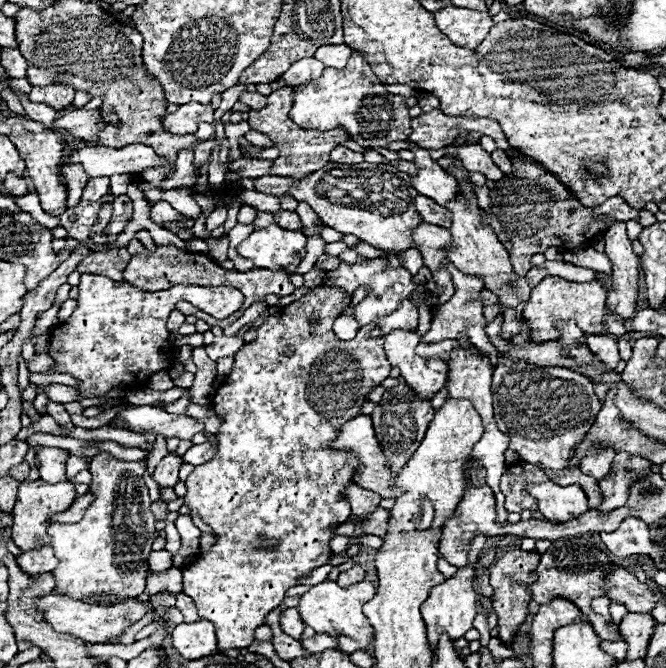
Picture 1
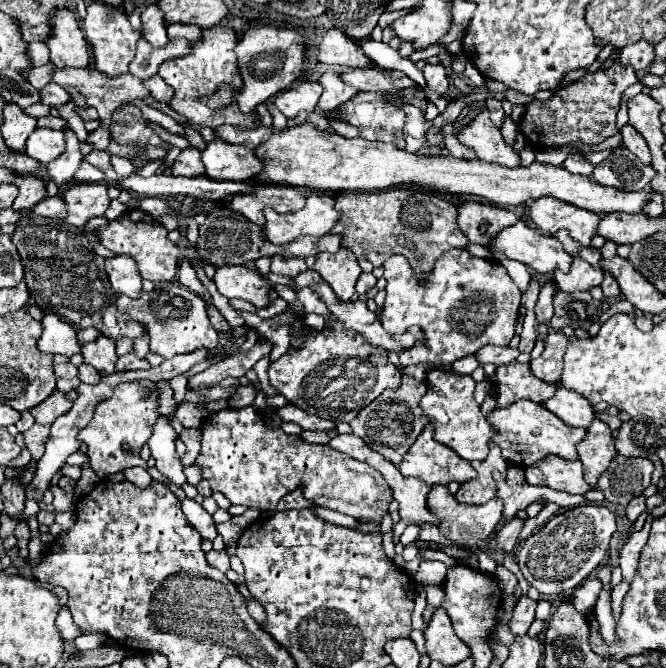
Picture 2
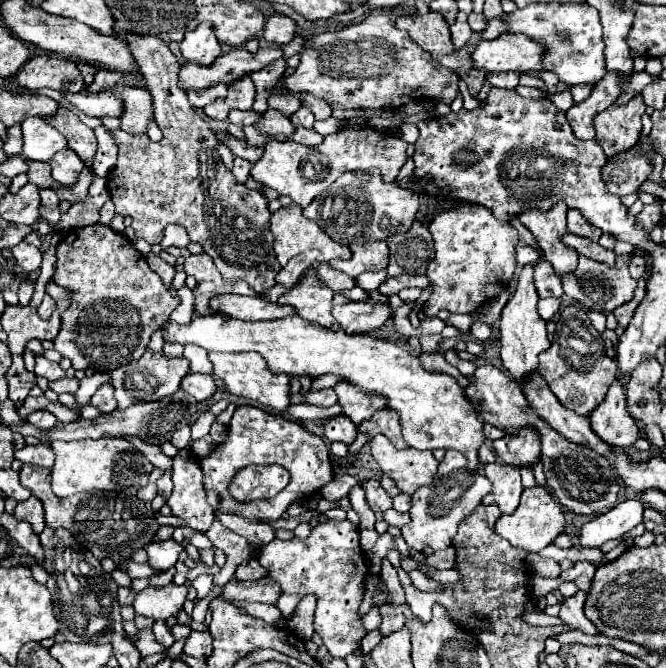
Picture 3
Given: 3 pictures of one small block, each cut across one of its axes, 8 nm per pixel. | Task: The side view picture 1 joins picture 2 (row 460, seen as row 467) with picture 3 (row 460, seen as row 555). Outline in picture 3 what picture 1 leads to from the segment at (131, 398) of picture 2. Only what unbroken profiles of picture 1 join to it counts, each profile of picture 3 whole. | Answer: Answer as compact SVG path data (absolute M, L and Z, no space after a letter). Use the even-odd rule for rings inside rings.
M86 438L72 442L58 440L50 446L56 454L56 462L52 466L52 492L60 498L84 490L114 490L134 496L136 490L148 484L148 476L154 468L150 460L124 438Z

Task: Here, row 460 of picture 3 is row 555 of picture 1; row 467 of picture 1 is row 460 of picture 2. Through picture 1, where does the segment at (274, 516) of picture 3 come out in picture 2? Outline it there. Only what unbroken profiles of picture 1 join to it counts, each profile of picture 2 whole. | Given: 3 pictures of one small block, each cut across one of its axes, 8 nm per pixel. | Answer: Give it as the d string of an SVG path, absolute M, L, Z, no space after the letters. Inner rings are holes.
M224 408L210 414L202 424L202 450L196 458L212 490L222 492L230 504L242 504L256 510L274 510L280 498L302 488L304 498L318 506L364 522L382 522L392 502L392 490L372 466L354 460L328 446L304 442L282 428L270 430L260 412L248 408Z

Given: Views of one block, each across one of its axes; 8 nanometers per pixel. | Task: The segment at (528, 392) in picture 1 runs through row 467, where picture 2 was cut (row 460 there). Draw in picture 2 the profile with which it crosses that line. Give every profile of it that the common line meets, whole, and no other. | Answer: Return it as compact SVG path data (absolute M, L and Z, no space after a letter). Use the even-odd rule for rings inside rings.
M554 454L536 462L536 466L530 466L530 470L526 470L526 480L532 486L548 486L572 494L586 494L590 490L582 478L582 462L562 460Z

